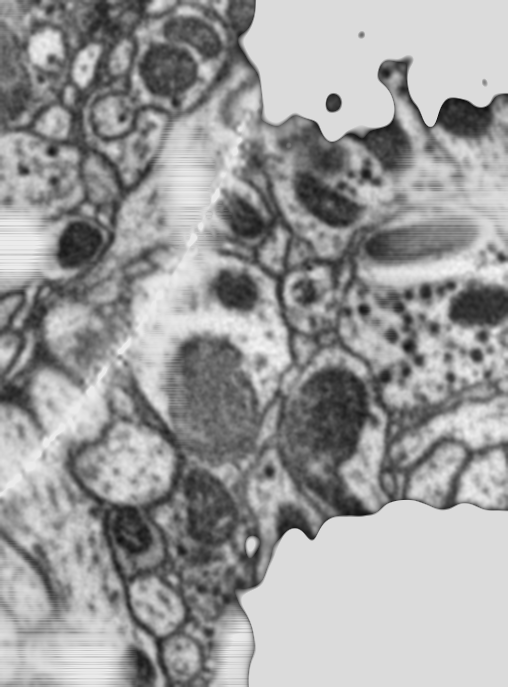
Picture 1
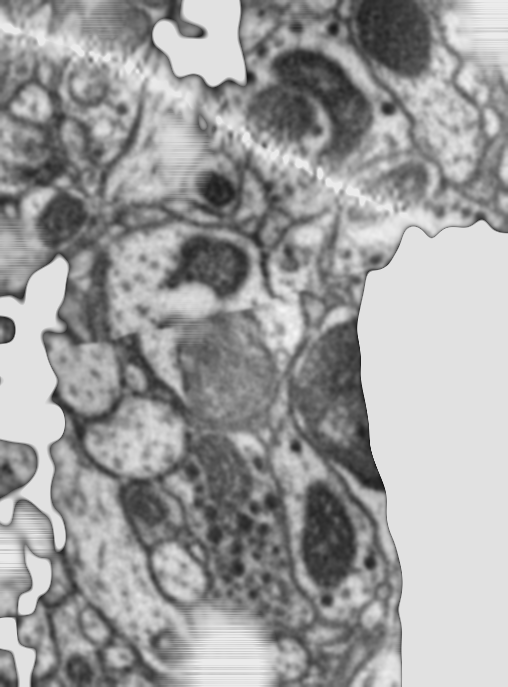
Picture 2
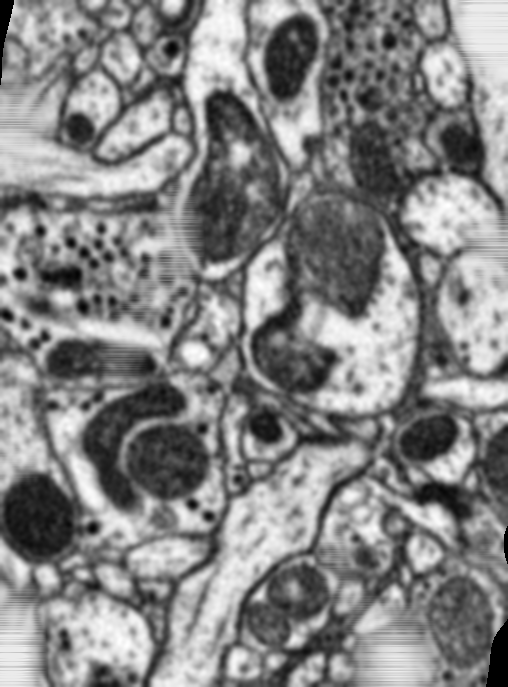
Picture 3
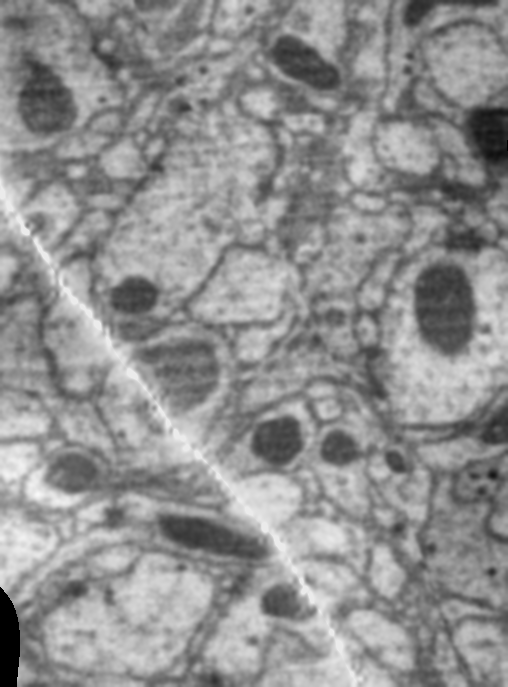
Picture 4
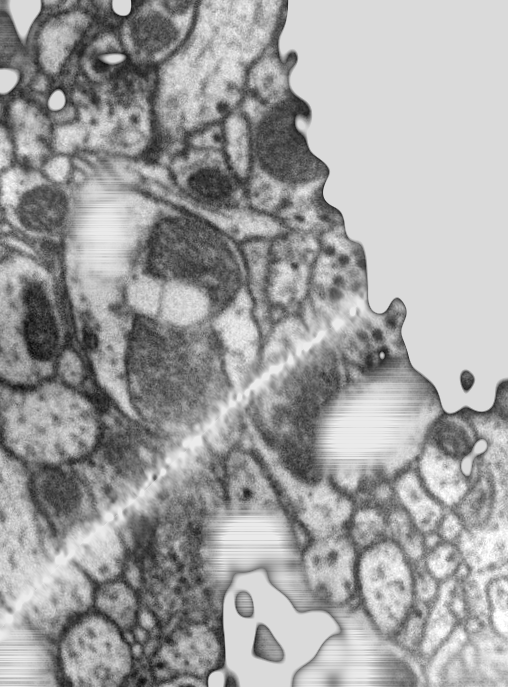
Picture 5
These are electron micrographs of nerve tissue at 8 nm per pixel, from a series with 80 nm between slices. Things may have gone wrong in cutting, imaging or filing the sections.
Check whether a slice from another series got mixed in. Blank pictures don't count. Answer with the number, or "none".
4

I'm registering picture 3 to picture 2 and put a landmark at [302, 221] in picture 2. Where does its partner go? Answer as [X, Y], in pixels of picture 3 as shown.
[195, 367]

